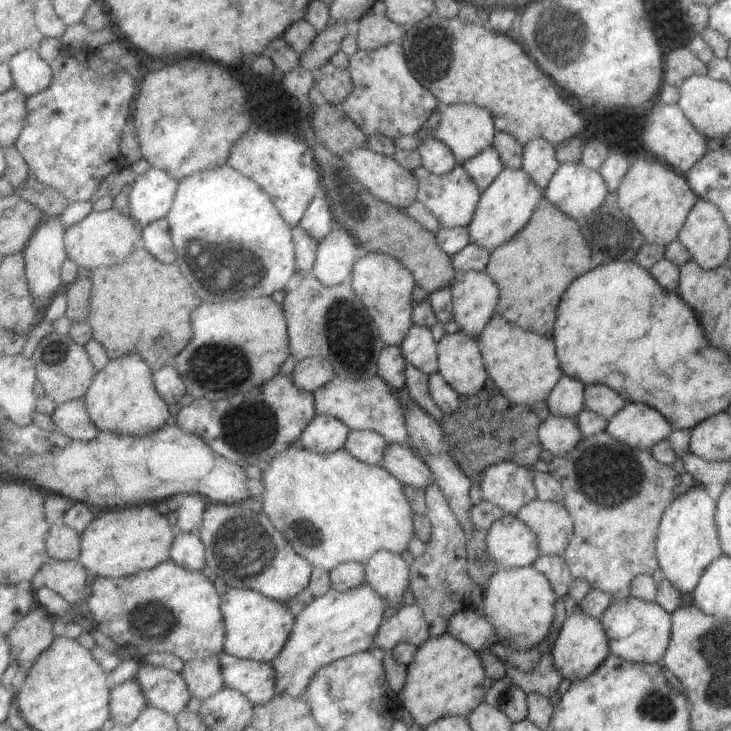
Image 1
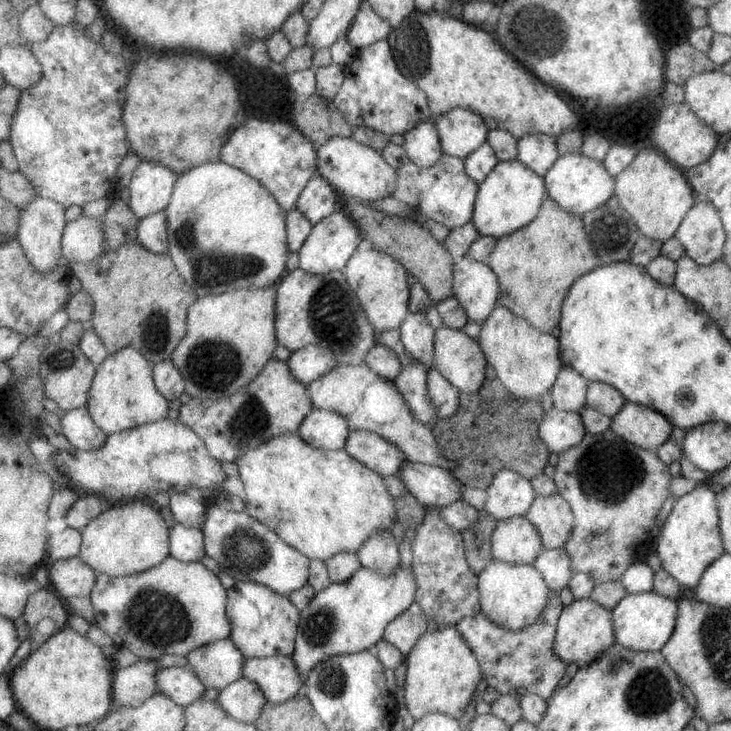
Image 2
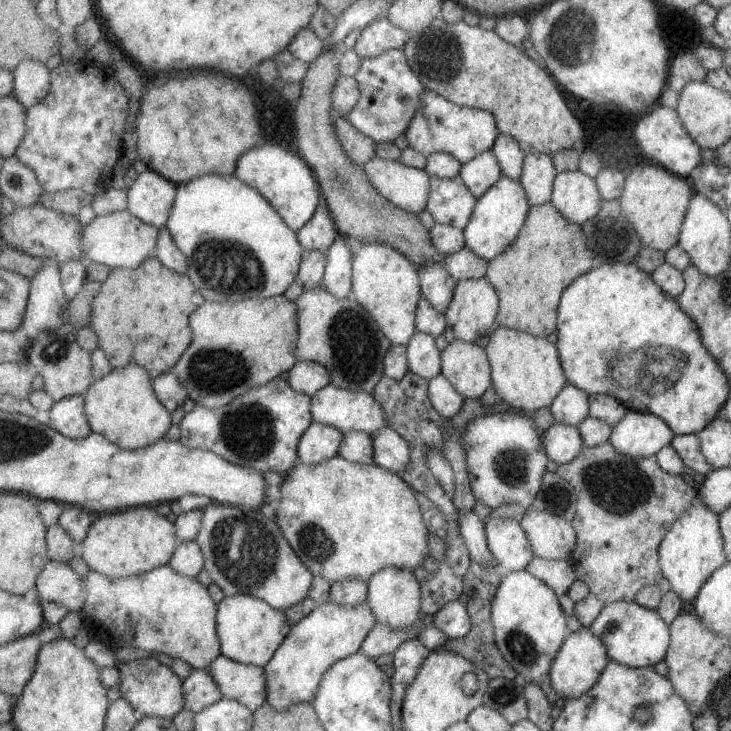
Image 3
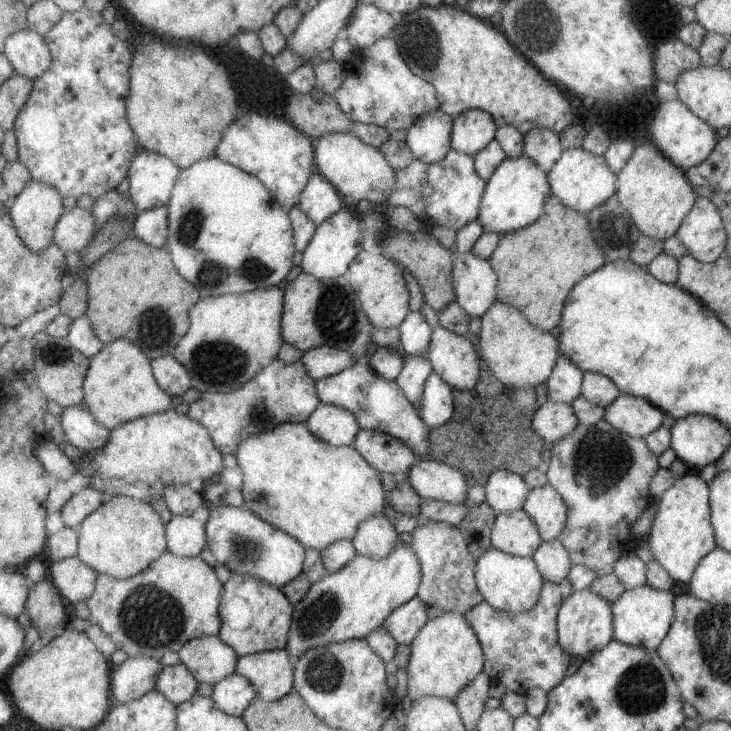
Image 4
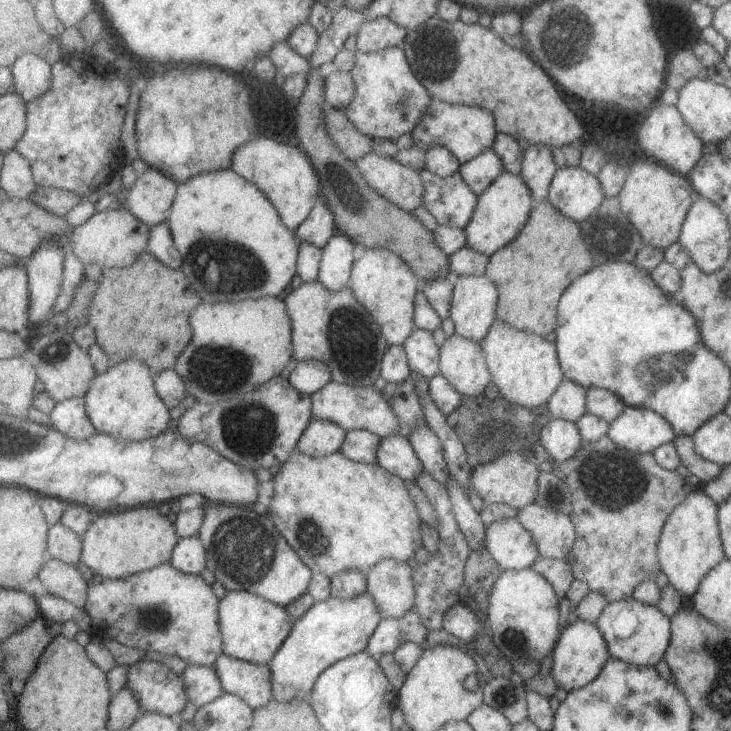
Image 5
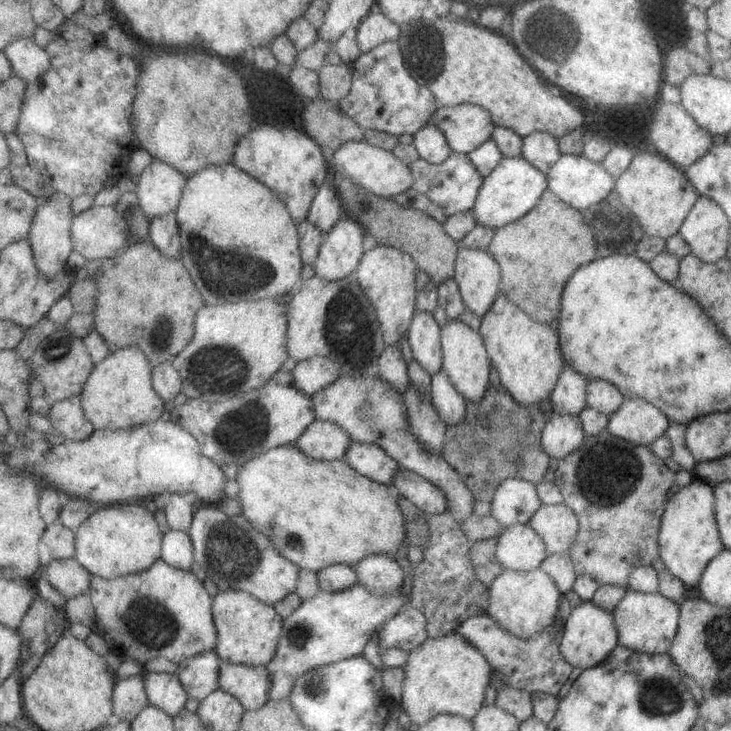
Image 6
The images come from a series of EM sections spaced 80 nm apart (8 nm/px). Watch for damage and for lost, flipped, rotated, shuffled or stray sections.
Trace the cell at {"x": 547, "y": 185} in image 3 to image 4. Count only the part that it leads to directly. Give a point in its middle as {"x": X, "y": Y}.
{"x": 543, "y": 146}

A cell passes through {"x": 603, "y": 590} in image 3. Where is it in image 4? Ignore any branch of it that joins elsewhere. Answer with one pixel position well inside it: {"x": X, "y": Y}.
{"x": 604, "y": 476}

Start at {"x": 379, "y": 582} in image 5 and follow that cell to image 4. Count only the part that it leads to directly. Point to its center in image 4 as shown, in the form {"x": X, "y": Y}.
{"x": 376, "y": 537}

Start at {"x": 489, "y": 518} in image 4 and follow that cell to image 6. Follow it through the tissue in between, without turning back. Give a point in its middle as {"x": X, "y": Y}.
{"x": 487, "y": 569}

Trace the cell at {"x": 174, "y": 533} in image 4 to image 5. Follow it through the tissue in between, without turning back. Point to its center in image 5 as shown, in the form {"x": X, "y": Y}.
{"x": 190, "y": 556}

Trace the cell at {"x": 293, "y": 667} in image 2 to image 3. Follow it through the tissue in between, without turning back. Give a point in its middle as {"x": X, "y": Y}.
{"x": 242, "y": 683}

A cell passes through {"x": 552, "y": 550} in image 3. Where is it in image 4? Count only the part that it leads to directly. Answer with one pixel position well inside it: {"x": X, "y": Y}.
{"x": 542, "y": 504}

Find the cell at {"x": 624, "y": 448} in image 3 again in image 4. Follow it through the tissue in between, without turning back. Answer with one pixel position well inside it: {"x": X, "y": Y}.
{"x": 628, "y": 414}

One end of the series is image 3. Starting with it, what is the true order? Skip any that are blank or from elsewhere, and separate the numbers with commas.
3, 5, 1, 6, 2, 4

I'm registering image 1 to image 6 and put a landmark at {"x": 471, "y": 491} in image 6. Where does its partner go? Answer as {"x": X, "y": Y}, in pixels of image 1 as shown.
{"x": 463, "y": 475}

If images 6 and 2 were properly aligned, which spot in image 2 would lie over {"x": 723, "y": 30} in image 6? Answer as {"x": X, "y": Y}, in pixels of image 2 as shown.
{"x": 728, "y": 30}

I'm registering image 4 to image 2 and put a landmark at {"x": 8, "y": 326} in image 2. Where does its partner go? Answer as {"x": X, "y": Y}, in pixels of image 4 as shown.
{"x": 2, "y": 321}

